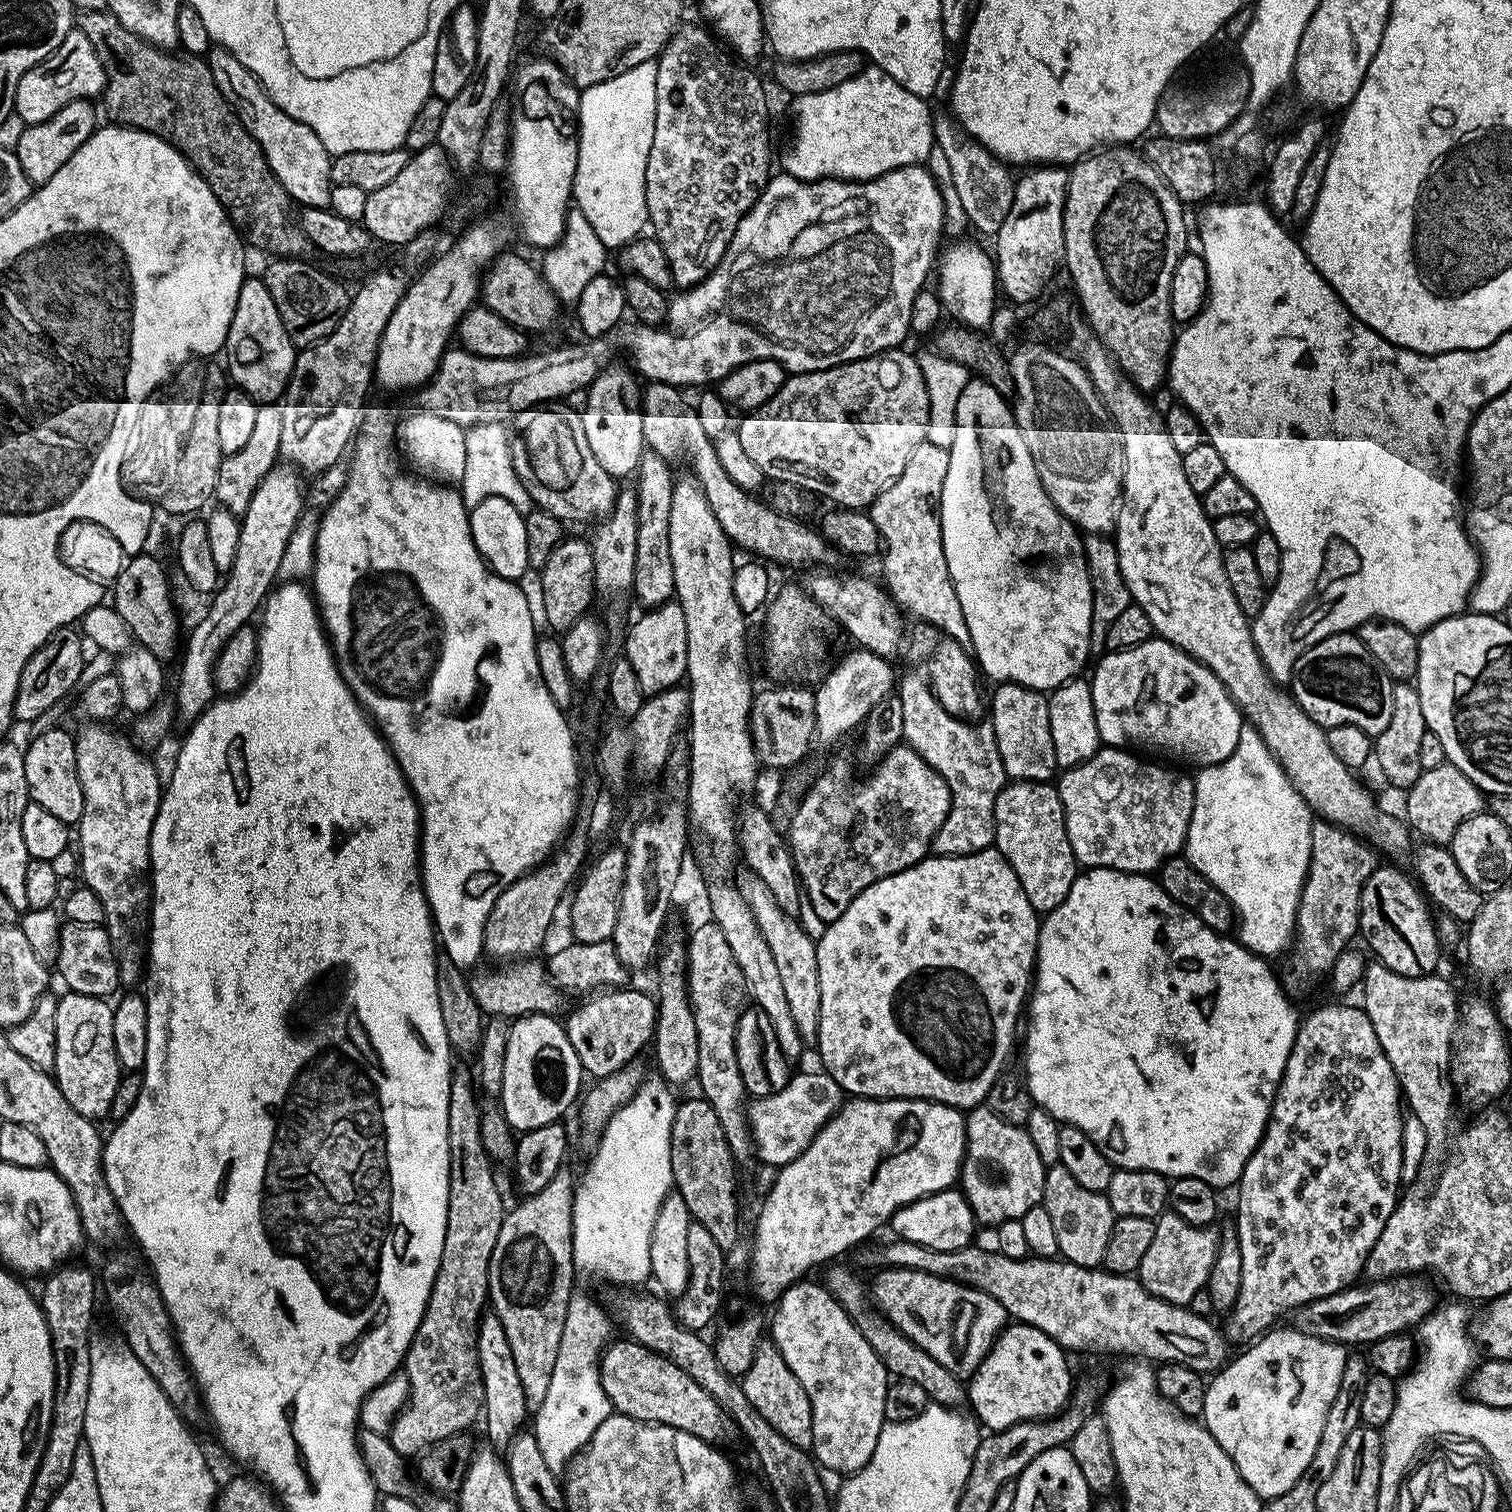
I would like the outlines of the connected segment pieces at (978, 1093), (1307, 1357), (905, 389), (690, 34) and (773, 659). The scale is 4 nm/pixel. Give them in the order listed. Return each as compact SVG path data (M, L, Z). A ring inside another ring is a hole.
M995 846L965 856L929 854L919 864L866 886L866 890L846 906L846 914L827 925L823 929L825 932L816 940L822 998L815 1047L820 1048L823 1071L838 1082L841 1093L852 1098L930 1100L933 1104L949 1104L951 1108L961 1110L983 1105L990 1086L994 1086L994 1078L998 1078L1011 1057L1008 1055L1012 1052L1016 1023L1019 1020L1021 1023L1022 1009L1034 980L1040 921L1034 906L1030 906L1030 898L1026 898L1026 890L1022 890L1022 882L1018 882L1018 874L1014 874L1010 862L1006 862Z
M1295 1326L1280 1327L1273 1327L1255 1342L1249 1343L1245 1347L1248 1349L1237 1360L1236 1357L1229 1359L1228 1363L1207 1381L1204 1390L1202 1413L1204 1427L1216 1439L1218 1446L1222 1446L1224 1453L1232 1459L1238 1474L1248 1483L1250 1490L1254 1490L1264 1502L1272 1500L1275 1496L1286 1494L1286 1490L1290 1490L1290 1486L1294 1486L1294 1482L1298 1482L1298 1478L1302 1478L1306 1466L1310 1466L1310 1458L1314 1458L1314 1450L1318 1450L1318 1438L1322 1438L1322 1426L1326 1426L1326 1414L1330 1410L1330 1402L1334 1402L1334 1394L1338 1394L1338 1382L1342 1382L1342 1370L1350 1355L1349 1349L1337 1341L1323 1340L1320 1336L1310 1336Z
M904 351L878 352L874 356L851 360L849 364L839 364L835 368L827 368L821 372L802 372L789 375L778 390L778 394L774 394L774 398L767 400L762 407L749 411L745 415L748 417L740 425L738 424L742 446L746 449L747 456L764 471L765 477L769 481L781 480L797 484L800 488L816 493L817 497L824 499L825 496L826 499L833 500L832 504L841 509L867 509L879 498L885 488L889 488L898 479L902 470L906 470L906 462L910 462L910 454L914 454L914 450L918 450L918 446L925 443L928 438L926 426L930 422L930 394L926 394L926 382L922 378L919 359Z
M681 23L655 61L656 121L654 122L654 142L650 146L650 158L646 162L646 206L648 207L648 224L651 227L656 227L654 238L666 252L668 273L672 275L673 285L680 290L687 290L696 284L701 284L716 269L720 259L726 254L730 238L734 238L734 230L738 226L738 222L752 209L754 202L760 197L764 187L768 185L770 173L773 171L773 169L771 170L772 164L774 168L772 144L768 141L768 96L764 93L764 84L748 69L751 67L737 62L727 52L728 57L712 41L712 38L714 39L713 33L708 28L706 30L699 28L696 24Z
M788 584L773 595L766 604L764 616L764 664L776 682L816 682L821 679L819 664L828 648L824 645L824 631L830 617L816 599L803 587ZM788 679L788 680L784 680ZM812 680L812 681L808 681Z

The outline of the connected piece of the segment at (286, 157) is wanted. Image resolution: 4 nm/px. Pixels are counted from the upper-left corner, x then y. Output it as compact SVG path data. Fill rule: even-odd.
M213 46L208 49L206 59L210 66L210 74L214 74L214 82L218 82L218 90L230 102L230 106L238 114L242 126L246 126L248 133L258 142L270 170L282 182L289 196L297 205L310 208L327 208L330 202L333 182L330 178L332 169L332 156L322 146L322 138L310 130L302 122L290 118L286 110L279 108L275 102L268 97L268 91L258 82L230 50Z

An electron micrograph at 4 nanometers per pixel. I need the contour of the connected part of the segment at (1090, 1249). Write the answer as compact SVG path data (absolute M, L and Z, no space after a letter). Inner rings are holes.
M1061 1164L1051 1165L1044 1174L1044 1199L1042 1201L1046 1214L1054 1225L1058 1238L1060 1256L1070 1264L1083 1268L1099 1268L1103 1265L1106 1254L1106 1241L1116 1221L1107 1195L1103 1192L1086 1190L1070 1175L1070 1170Z

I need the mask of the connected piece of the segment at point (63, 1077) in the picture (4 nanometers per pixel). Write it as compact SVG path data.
M68 992L58 999L58 1030L56 1031L56 1054L54 1079L62 1090L66 1102L86 1119L100 1122L114 1102L114 1090L122 1069L114 1048L113 1005L99 996L87 996Z

